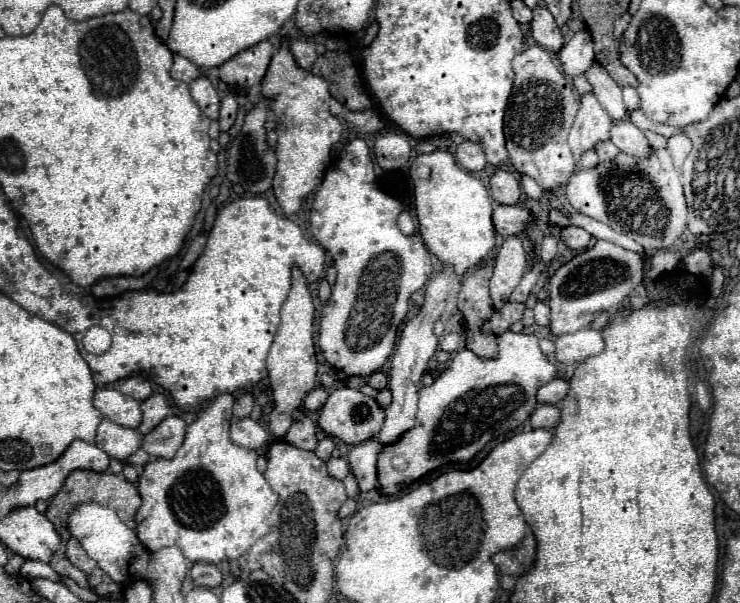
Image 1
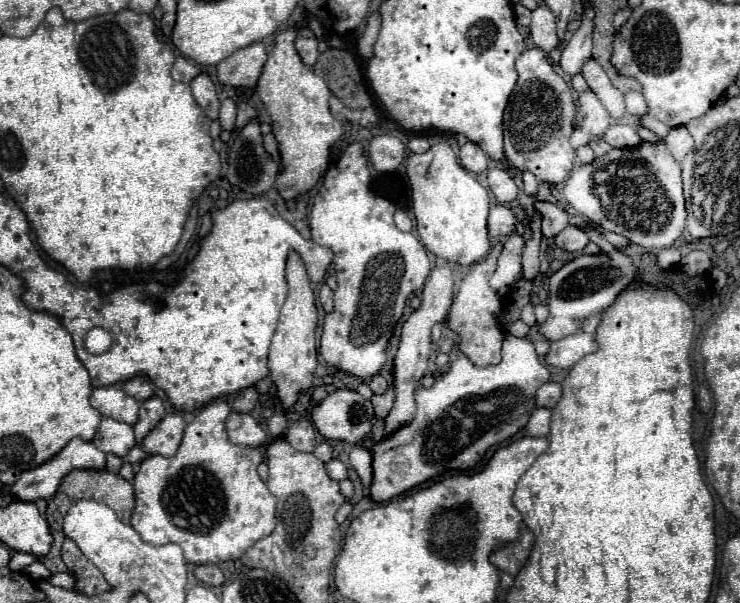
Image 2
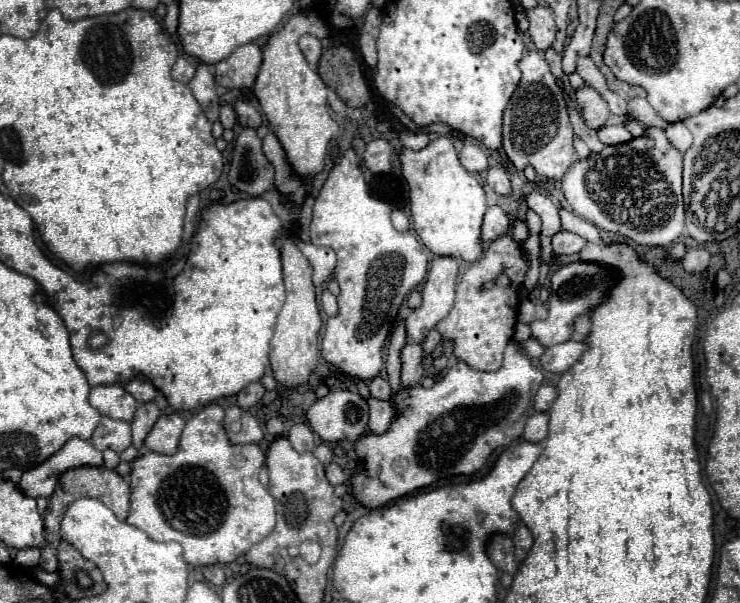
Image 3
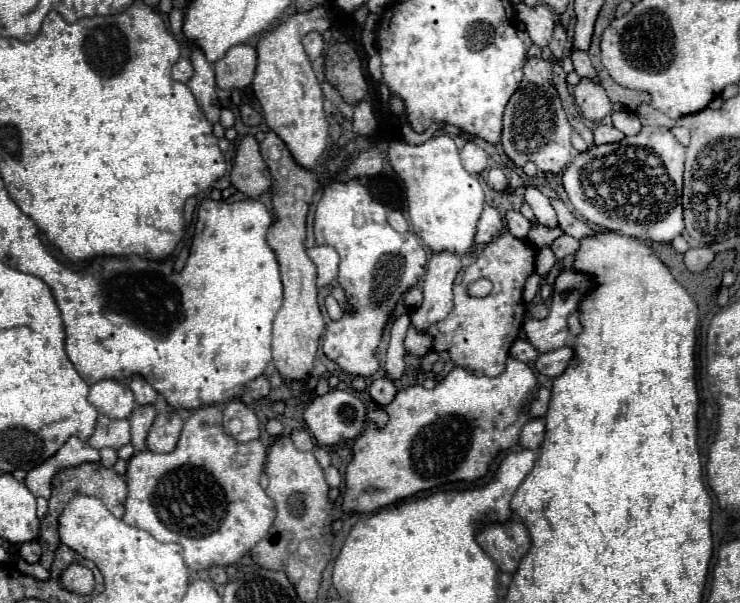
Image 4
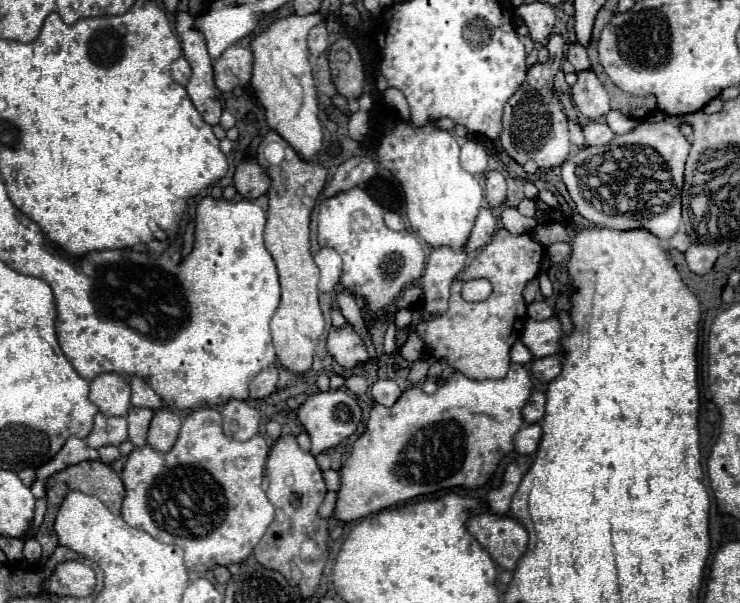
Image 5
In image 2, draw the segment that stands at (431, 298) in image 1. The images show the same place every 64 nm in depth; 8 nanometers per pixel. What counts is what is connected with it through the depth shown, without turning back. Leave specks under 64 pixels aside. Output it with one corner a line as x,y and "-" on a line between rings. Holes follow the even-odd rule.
442,262
432,268
424,288
422,288
422,304
418,310
414,310
408,320
402,326
402,336
400,336
400,346
394,358
394,388
396,388
396,402
386,418
386,434
394,432
402,424
410,422
416,404
414,404
414,390
420,386
420,380
425,375
428,366
428,358
434,352
434,344
430,338
430,330
436,322
442,322
452,306
452,296
454,296
454,270
452,264

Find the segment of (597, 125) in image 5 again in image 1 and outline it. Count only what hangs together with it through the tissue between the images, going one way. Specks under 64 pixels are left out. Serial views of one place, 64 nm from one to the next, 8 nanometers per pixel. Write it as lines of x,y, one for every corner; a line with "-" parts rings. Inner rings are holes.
622,120
616,122
612,132
610,132
610,142
618,150
622,150
630,156
640,156
642,158
642,156
650,154
650,146
648,146
644,134
632,122
622,122

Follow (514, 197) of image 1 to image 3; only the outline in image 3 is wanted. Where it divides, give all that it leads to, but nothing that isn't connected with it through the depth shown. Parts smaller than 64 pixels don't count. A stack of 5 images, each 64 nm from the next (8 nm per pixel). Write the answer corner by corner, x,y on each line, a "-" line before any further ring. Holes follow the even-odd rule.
494,166
494,168
488,170
486,182
488,182
488,186
490,186
494,192
498,192
498,194
508,194
508,192
510,192
508,174
506,174
504,168
500,168
500,166

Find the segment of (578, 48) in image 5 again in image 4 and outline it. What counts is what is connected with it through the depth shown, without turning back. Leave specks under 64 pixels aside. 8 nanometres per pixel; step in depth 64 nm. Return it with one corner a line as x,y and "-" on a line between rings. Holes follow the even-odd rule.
572,50
570,58
572,58
572,64
574,64
578,76
582,76
582,78
584,78
584,76
588,76
588,78
596,78
596,70
594,70
594,66
592,66
592,62
590,62
590,58
588,58
586,52

